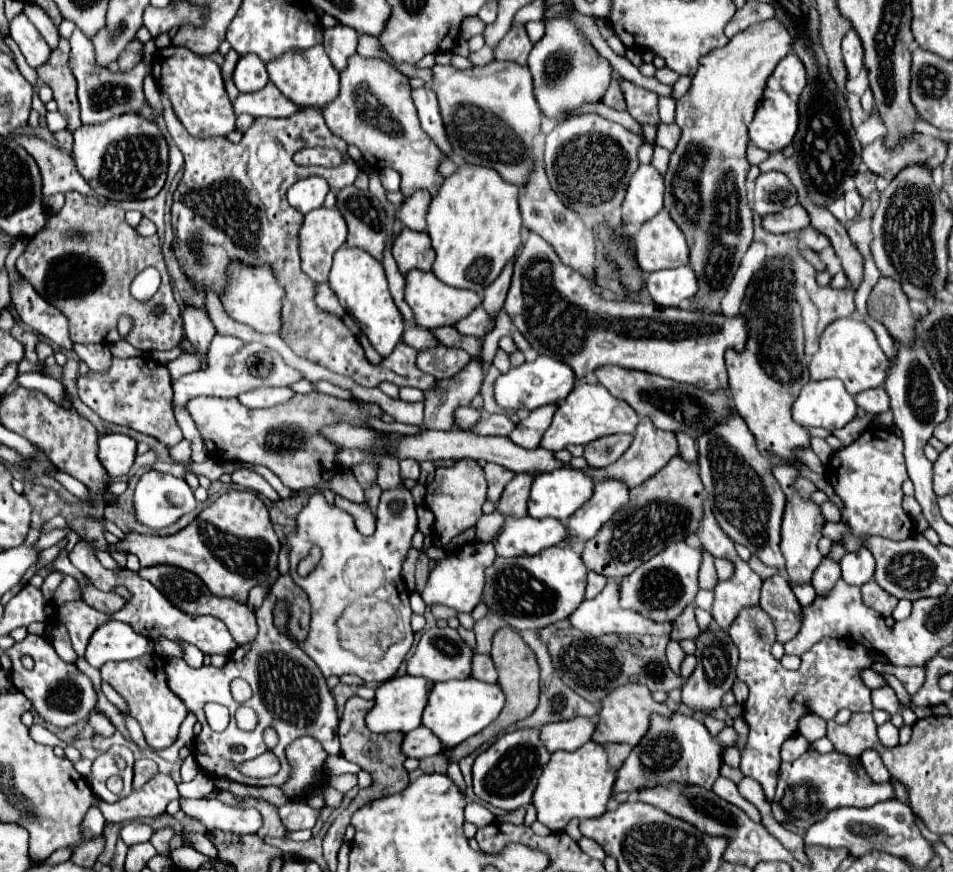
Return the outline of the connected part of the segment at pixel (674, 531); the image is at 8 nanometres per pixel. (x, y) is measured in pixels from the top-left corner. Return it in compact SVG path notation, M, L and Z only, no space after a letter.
M677 455L659 473L655 473L655 477L651 477L649 481L641 483L639 487L631 489L629 503L621 511L617 511L593 539L589 539L585 543L583 561L589 571L601 573L603 577L615 579L615 581L621 581L623 577L633 573L633 569L637 569L639 565L649 561L653 555L661 553L669 543L685 541L687 535L695 533L699 529L699 523L703 517L701 513L703 513L703 485L699 479L699 467L687 463L685 459L681 459Z

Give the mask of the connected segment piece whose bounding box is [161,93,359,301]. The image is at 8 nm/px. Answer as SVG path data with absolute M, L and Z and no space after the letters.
M161 93L161 103L167 129L185 157L181 177L185 187L177 187L171 213L175 227L173 251L187 277L193 279L197 287L211 287L219 293L227 277L229 259L267 263L289 293L289 301L313 301L315 283L301 271L299 263L299 229L303 215L287 203L287 189L311 175L321 175L333 189L343 189L353 185L359 173L349 159L335 169L299 167L293 163L293 155L305 147L335 147L347 155L347 143L329 131L321 109L297 111L285 119L257 117L239 143L227 142L224 146L219 137L197 139L189 135L181 121L177 121L165 93Z

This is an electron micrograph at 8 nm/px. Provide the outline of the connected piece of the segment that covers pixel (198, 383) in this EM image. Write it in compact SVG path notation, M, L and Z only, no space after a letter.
M215 335L211 345L209 345L209 353L207 353L207 369L203 371L195 371L189 373L177 381L173 381L173 391L175 391L175 417L179 421L179 427L183 433L187 433L187 441L193 445L193 461L195 463L203 463L207 459L207 449L205 443L197 431L197 427L193 423L185 423L187 413L183 411L183 405L199 395L213 395L213 397L237 397L243 391L251 391L257 387L287 387L295 381L303 379L303 375L295 369L291 369L289 365L285 365L285 361L281 359L281 355L269 347L265 347L263 343L245 343L237 337L229 337L229 335Z

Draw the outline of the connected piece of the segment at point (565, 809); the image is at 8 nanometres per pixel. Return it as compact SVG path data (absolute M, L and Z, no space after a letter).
M595 741L585 743L581 749L569 753L569 751L555 751L551 755L551 761L543 767L543 773L539 777L535 795L533 795L533 805L537 807L537 819L547 825L551 831L563 831L565 825L569 823L569 819L577 817L577 819L593 819L593 817L601 817L607 811L607 801L611 797L613 791L613 783L617 779L617 769L611 767L607 751L597 745Z

